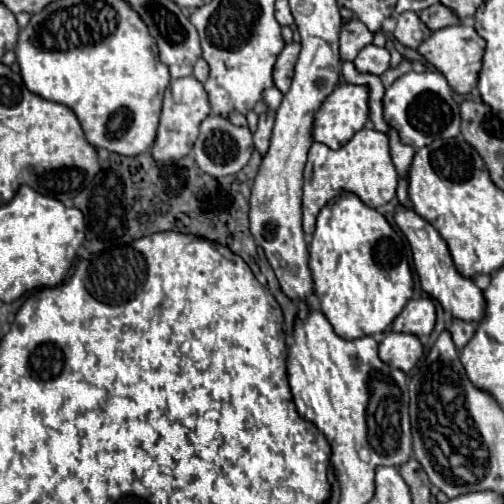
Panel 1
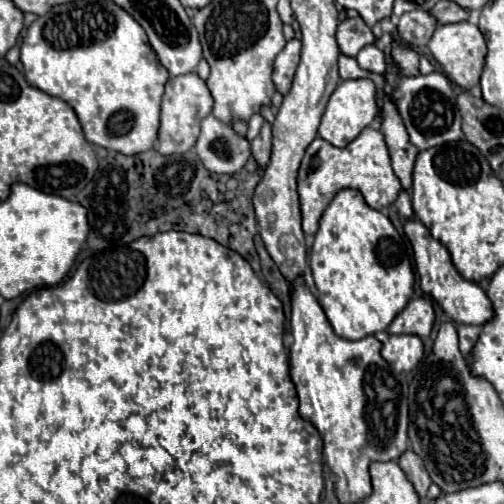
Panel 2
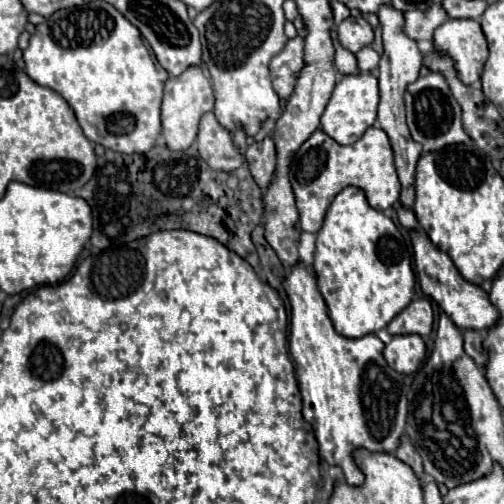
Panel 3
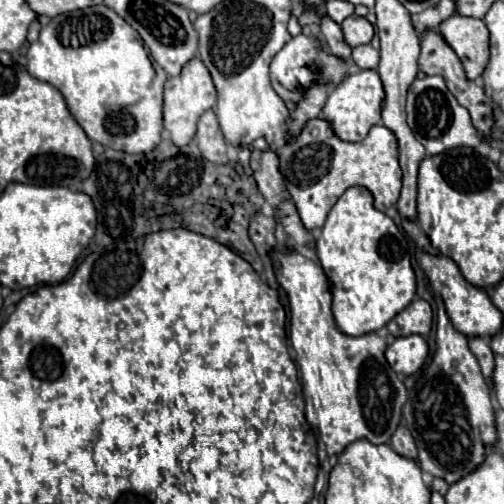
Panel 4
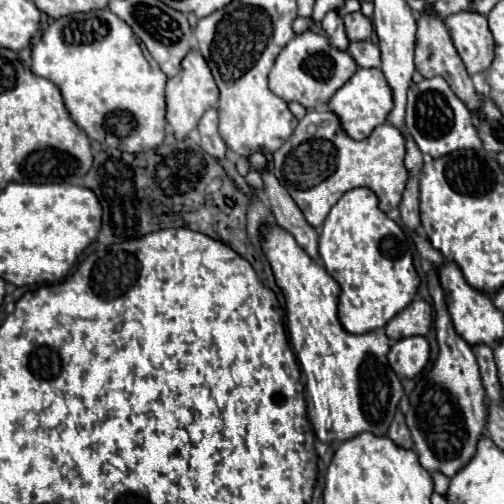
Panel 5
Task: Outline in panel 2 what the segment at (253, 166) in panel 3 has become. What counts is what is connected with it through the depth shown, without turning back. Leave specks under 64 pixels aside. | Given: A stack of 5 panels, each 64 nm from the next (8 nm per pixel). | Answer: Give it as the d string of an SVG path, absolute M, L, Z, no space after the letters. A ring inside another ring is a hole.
M268 122L262 126L260 136L254 138L254 142L250 144L250 154L258 162L260 172L264 172L264 168L270 162L270 154L272 154L272 132L270 132L270 124Z

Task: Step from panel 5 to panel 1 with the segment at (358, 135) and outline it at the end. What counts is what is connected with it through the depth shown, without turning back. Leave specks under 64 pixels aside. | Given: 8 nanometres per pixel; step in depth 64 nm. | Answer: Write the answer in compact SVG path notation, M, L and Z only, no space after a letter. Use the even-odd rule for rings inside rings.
M338 84L334 92L324 100L322 108L316 112L314 118L314 140L324 142L332 150L342 148L358 130L366 126L370 120L370 106L368 106L368 86L358 84Z

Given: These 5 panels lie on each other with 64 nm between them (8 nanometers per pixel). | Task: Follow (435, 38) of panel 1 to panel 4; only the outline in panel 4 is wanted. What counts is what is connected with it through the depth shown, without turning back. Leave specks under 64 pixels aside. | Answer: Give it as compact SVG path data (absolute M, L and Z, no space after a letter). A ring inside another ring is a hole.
M454 14L440 24L440 32L444 32L444 40L448 40L452 50L460 56L466 76L470 80L478 78L490 58L488 28L484 20Z

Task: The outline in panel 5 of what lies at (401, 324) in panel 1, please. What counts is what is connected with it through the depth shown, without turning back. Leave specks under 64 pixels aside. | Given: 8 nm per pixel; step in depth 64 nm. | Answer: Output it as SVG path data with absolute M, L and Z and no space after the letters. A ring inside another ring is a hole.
M414 300L408 308L398 314L398 320L392 318L386 324L386 334L392 340L406 336L426 336L432 326L432 306L424 300Z

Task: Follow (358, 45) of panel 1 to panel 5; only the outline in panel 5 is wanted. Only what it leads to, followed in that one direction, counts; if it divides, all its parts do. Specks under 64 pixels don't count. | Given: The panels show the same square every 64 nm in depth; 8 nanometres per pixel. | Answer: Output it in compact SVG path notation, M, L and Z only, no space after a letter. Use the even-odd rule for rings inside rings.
M352 12L344 16L348 40L368 40L372 34L372 22L362 12Z

